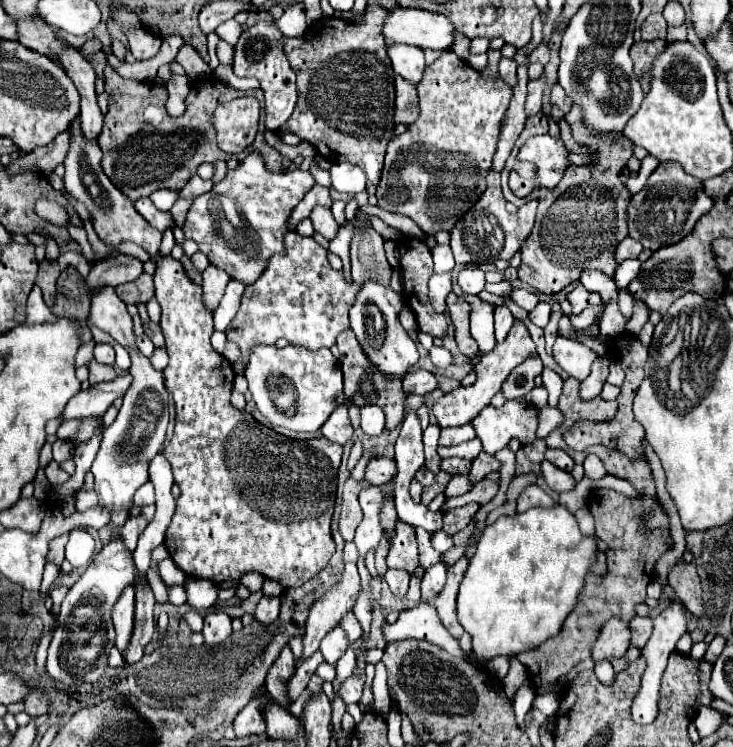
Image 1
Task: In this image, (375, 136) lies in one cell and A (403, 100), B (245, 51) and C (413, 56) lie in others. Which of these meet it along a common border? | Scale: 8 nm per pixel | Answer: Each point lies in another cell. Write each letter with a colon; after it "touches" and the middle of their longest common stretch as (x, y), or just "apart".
A: touches (394, 99)
B: touches (295, 82)
C: touches (390, 60)

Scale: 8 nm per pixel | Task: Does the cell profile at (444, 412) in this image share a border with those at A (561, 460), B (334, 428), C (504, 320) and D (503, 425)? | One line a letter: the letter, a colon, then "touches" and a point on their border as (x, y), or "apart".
A: apart
B: apart
C: touches (508, 332)
D: touches (480, 412)

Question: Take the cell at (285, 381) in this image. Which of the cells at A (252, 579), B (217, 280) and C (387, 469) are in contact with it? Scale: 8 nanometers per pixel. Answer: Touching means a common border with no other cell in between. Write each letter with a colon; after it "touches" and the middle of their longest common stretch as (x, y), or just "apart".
A: apart
B: apart
C: apart

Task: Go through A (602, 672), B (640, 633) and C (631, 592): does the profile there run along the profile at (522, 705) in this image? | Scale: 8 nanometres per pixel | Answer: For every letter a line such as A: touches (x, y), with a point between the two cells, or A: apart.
A: apart
B: apart
C: touches (532, 686)

